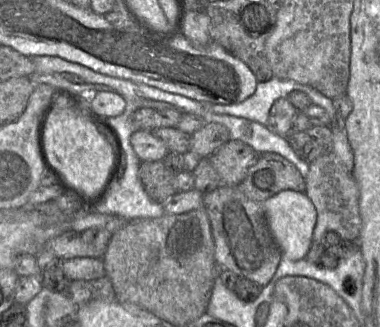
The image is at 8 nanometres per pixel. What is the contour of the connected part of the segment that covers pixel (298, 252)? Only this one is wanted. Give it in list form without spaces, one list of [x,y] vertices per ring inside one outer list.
[[[281,191],[263,202],[263,208],[269,229],[281,249],[282,256],[292,261],[305,258],[317,222],[315,206],[305,192]]]

